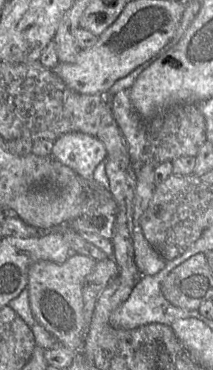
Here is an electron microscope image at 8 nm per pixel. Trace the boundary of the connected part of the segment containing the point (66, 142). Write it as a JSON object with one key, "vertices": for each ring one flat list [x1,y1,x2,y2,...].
{"vertices":[[71,132,61,135,54,141,51,156,70,167,82,179,93,180,93,172,101,161,105,161,107,151,102,141,96,136]]}

